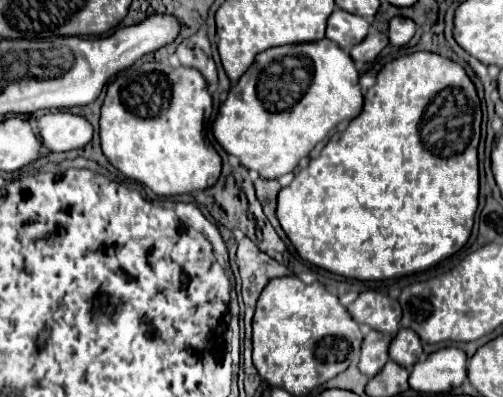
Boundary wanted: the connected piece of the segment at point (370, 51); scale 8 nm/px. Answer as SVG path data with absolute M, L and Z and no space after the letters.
M370 32L360 44L350 50L350 58L354 62L372 62L384 46L388 46L388 36L382 32Z

